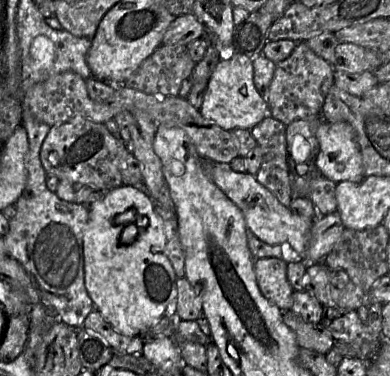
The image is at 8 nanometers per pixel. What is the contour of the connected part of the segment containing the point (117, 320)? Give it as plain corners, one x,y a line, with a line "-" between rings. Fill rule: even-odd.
122,185
103,193
102,199
88,213
83,231
84,284
95,310
120,334
126,337
140,337
148,328
156,325
164,316
175,315
177,277
165,255
166,238
161,219
154,211
154,201
146,193
132,186
-
129,209
135,209
138,216
146,217
147,226
138,227
136,236
129,244
121,244
121,234
126,226
115,225
114,218

